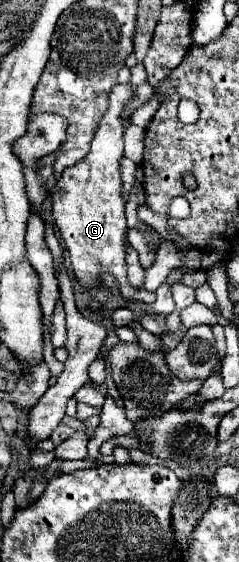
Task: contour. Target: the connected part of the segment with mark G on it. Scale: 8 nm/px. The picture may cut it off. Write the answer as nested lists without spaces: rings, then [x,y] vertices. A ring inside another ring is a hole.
[[[129,82],[113,86],[109,96],[109,110],[99,122],[89,154],[77,164],[65,168],[61,180],[57,182],[57,188],[53,192],[53,220],[69,252],[73,272],[83,286],[89,288],[97,282],[103,282],[99,268],[105,268],[117,278],[124,300],[153,303],[156,299],[154,292],[149,292],[144,287],[135,289],[129,286],[125,262],[127,218],[119,162],[123,158],[123,132],[129,126],[129,118],[123,116],[123,110],[133,100],[133,96],[135,88]]]

